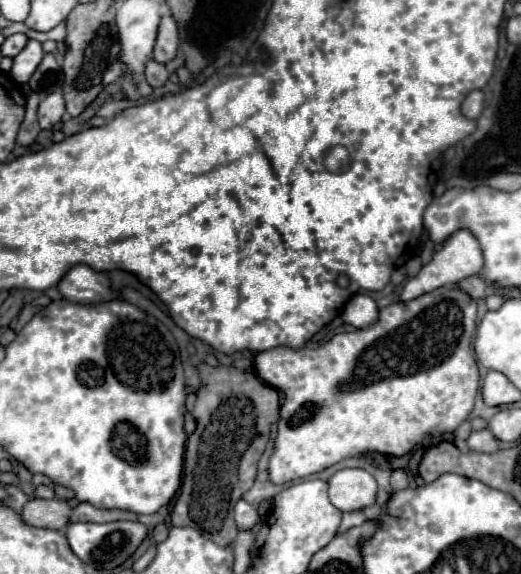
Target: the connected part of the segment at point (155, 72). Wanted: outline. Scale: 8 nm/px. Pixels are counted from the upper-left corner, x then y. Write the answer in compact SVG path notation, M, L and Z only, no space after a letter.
M149 59L145 65L145 79L151 87L161 87L169 77L169 71L165 69L165 65L157 63L155 59Z

